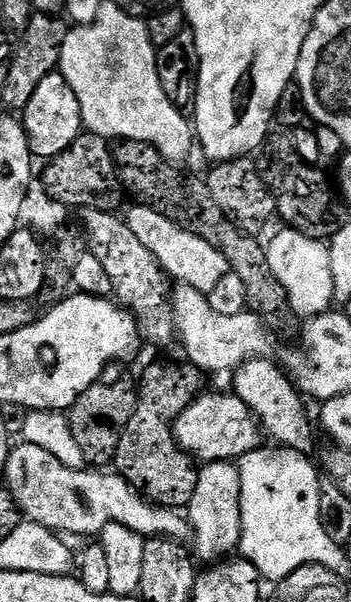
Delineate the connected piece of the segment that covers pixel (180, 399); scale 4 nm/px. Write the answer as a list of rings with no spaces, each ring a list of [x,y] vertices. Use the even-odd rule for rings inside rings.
[[[162,362],[148,367],[142,374],[142,382],[140,378],[136,412],[132,412],[132,420],[128,420],[128,428],[120,436],[112,466],[125,482],[155,506],[189,507],[192,492],[196,492],[199,467],[174,441],[174,421],[203,393],[202,378],[203,371],[196,366],[183,364],[169,370]]]

